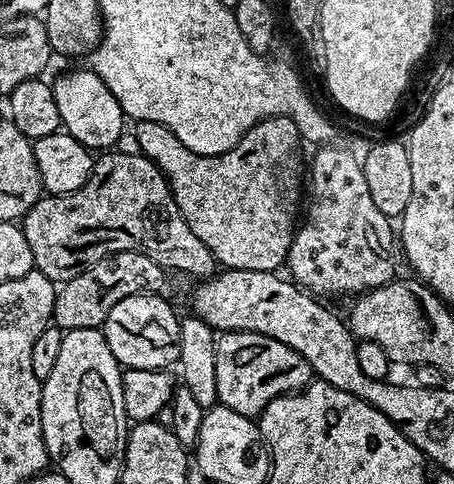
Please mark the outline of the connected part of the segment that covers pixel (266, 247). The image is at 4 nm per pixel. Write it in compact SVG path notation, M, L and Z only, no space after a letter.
M269 116L246 131L235 148L219 156L201 156L188 150L188 146L184 146L168 126L160 126L160 122L139 120L132 131L142 155L150 159L169 181L176 206L193 234L212 250L215 261L223 269L278 272L286 264L300 216L298 199L304 196L304 143L291 117Z

